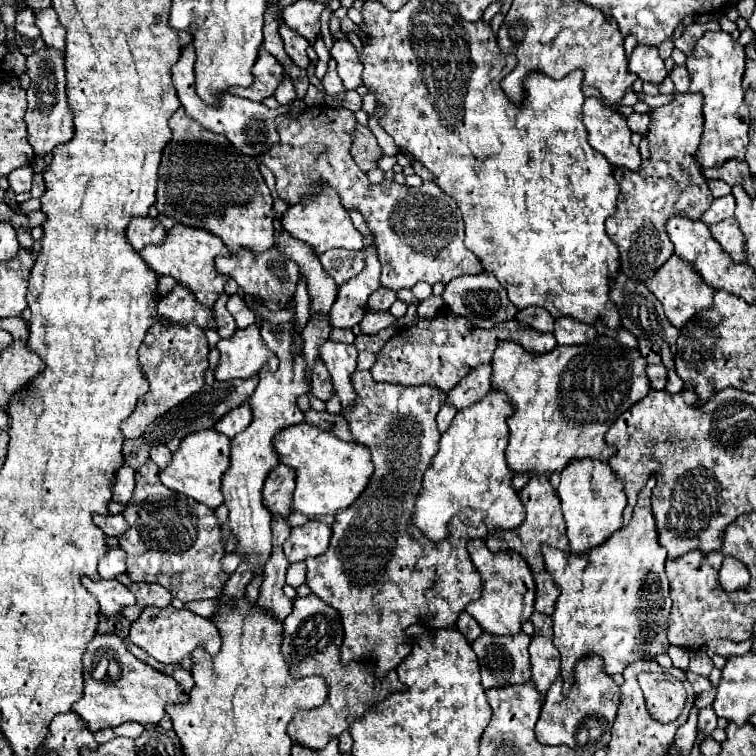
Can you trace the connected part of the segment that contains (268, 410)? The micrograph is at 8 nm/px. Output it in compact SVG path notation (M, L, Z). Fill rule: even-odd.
M292 322L286 324L262 324L262 338L266 346L276 352L280 358L280 366L276 372L268 372L266 368L260 370L260 382L256 386L256 392L250 396L250 408L252 408L252 422L250 426L236 434L232 438L232 464L228 472L224 474L224 504L228 506L228 526L234 536L236 554L242 556L242 560L248 560L252 566L264 566L272 552L272 532L270 532L270 520L272 512L264 506L262 500L262 488L268 472L280 462L278 454L274 452L274 436L282 432L288 426L300 424L304 420L302 410L296 406L296 398L300 394L306 394L310 390L310 384L304 378L304 356L292 356L292 342L298 342L298 348L302 348L302 338L292 336Z

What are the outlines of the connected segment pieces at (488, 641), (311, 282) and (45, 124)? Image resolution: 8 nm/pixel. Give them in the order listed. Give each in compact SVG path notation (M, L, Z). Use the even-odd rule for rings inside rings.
M480 634L472 642L472 650L478 656L480 664L480 674L482 674L482 686L486 690L490 688L506 688L506 686L516 686L516 684L526 684L530 680L530 654L528 654L530 638L526 634L516 634L516 636L488 636Z
M284 228L278 232L276 248L298 264L300 276L304 278L304 282L308 286L312 314L328 314L332 304L336 302L338 286L332 280L332 276L328 276L328 272L324 272L316 252L312 248L308 248L308 244L304 244L302 240L296 240L294 236L290 236Z
M40 48L34 54L28 56L28 76L30 76L30 86L28 86L28 110L24 116L26 128L28 128L28 142L38 158L44 158L50 154L58 144L66 144L72 138L72 118L68 116L68 102L66 102L66 70L64 70L64 56L60 52L52 52L52 48Z

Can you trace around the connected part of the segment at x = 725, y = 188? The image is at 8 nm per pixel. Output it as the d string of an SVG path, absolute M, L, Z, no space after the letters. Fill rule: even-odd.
M708 180L708 186L710 186L710 192L714 198L722 198L722 196L728 196L732 192L732 188L720 180Z

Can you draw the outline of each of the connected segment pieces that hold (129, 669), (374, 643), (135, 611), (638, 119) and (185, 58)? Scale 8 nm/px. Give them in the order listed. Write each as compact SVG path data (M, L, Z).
M102 634L88 644L88 650L84 654L84 696L80 698L80 702L74 704L74 712L86 722L86 726L92 732L96 732L100 728L108 728L108 726L114 728L128 720L156 726L164 718L166 704L184 704L188 700L190 700L188 694L184 694L180 690L180 686L176 684L176 680L172 676L166 676L166 674L154 670L152 666L146 666L144 662L140 662L136 656L132 656L132 652L124 644L124 640L118 638L116 634Z
M354 372L352 384L358 398L350 410L342 410L342 416L348 420L352 436L370 448L374 474L360 500L356 500L348 512L340 512L340 516L336 516L328 552L306 560L306 584L314 596L340 614L344 628L344 642L340 648L342 662L370 662L374 666L374 676L384 678L412 652L414 638L406 636L402 626L422 624L430 630L438 630L440 626L456 626L458 616L466 610L466 606L482 596L482 578L474 568L466 546L474 538L484 538L486 526L482 522L482 512L464 510L452 518L448 538L440 544L432 544L426 538L422 542L422 538L418 538L420 530L412 524L414 500L422 488L422 474L432 456L438 452L440 432L434 418L444 404L444 392L436 392L436 388L428 386L380 384L372 380L370 372Z
M140 582L140 584L130 584L132 594L136 596L134 608L124 608L124 616L134 622L138 618L138 614L148 608L148 606L158 606L158 608L166 608L172 602L172 594L162 588L160 584L148 584L148 582Z
M634 112L626 120L628 120L628 126L630 126L632 132L646 134L648 132L648 124L650 124L652 118L650 118L650 114L638 114L638 112Z
M186 46L180 60L172 68L172 82L176 86L178 98L180 98L182 106L184 106L184 110L186 110L186 114L192 120L196 120L202 128L206 128L206 130L210 130L214 134L226 136L230 140L230 144L236 146L246 156L258 158L264 152L268 152L272 148L272 144L276 144L276 140L278 140L274 118L276 118L276 114L284 114L286 106L280 106L278 110L270 110L264 104L256 104L256 102L252 102L248 98L238 98L238 96L228 94L228 96L224 96L224 100L220 100L220 108L208 108L202 100L198 100L196 90L194 90L194 72L192 72L194 60L196 60L196 54L192 52L192 46Z

